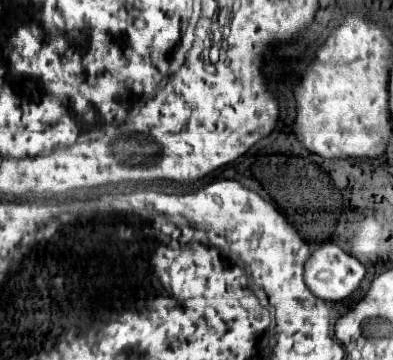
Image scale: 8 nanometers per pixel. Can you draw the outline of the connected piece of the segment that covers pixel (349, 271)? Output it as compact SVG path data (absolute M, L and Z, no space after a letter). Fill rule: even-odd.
M324 243L306 261L304 283L324 301L342 301L358 289L364 273L366 269L358 259L334 243Z

